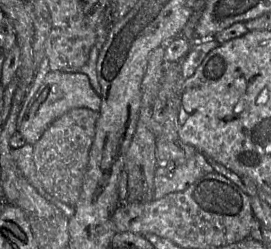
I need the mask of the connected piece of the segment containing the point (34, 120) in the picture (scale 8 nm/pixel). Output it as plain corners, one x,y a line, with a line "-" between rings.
50,71
39,90
29,103
28,111
17,127
26,143
34,145
48,126
57,118
73,108
88,108
99,111
101,96
95,92
88,76
81,72

